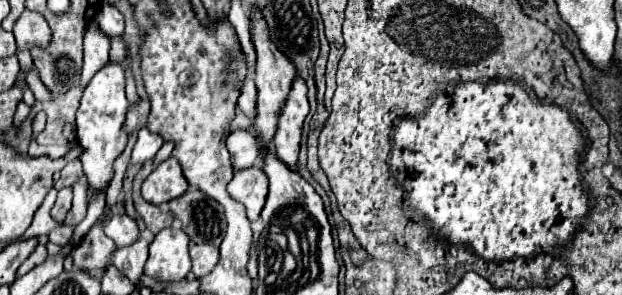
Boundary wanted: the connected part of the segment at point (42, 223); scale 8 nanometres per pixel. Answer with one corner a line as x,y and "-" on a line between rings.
54,187
48,192
42,205
36,211
32,224
24,235
18,238
18,241
48,235
51,230
62,225
62,223
54,221
50,215
50,210
57,198
57,192

